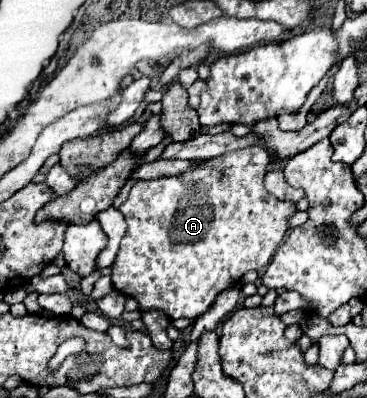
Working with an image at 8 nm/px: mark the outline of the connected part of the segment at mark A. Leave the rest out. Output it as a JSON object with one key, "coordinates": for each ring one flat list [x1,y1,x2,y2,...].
{"coordinates":[[248,146,244,150,212,158,180,178,138,180,132,186,128,200,118,208,124,214,128,228,110,272,114,288,132,296,138,302,140,312,160,310,170,320,196,320,212,306,222,290,234,286,248,270,262,270,284,240,288,230,286,218,296,212,292,202,276,200,264,190,262,182,268,164,270,154,264,148]]}

